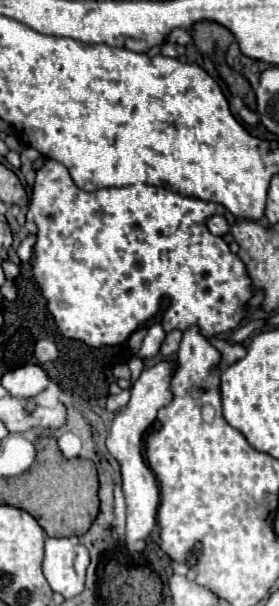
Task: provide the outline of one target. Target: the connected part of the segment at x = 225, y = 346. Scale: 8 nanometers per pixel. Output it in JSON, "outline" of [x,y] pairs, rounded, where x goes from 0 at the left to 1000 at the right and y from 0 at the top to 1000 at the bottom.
{"outline":[[[778,561],[771,574],[792,581],[792,597],[785,597],[785,611],[799,611],[814,601],[835,601],[849,594],[864,594],[878,587],[878,571],[871,568],[835,568],[821,561]]]}

